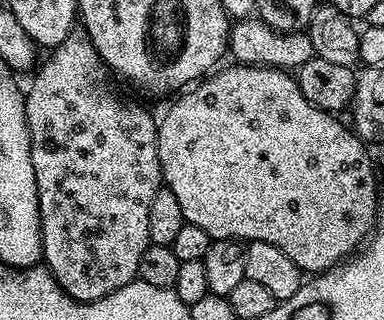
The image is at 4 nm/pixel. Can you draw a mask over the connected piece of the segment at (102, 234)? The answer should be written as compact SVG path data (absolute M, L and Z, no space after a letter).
M74 34L65 39L63 44L57 45L48 53L49 61L42 63L36 69L37 77L33 80L29 92L25 97L25 117L29 127L31 138L31 166L35 166L35 182L37 183L37 196L39 197L39 214L41 215L41 254L44 267L59 282L59 286L73 300L88 302L90 300L102 300L107 296L127 286L133 280L138 279L139 258L143 258L143 250L149 248L149 235L147 234L147 217L151 211L151 202L155 194L163 186L161 179L161 167L159 166L159 150L157 149L158 121L152 120L147 113L139 108L128 108L123 101L112 96L105 89L101 79L105 74L101 55L95 50L89 37L84 34Z

